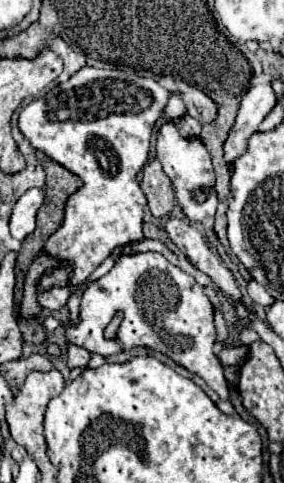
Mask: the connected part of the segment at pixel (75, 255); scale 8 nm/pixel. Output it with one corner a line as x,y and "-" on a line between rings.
81,68
67,82
49,90
45,98
33,100
21,110
19,130
33,144
33,148
45,152
49,158
53,158
83,180
83,186
73,196
69,196
65,204
65,220
61,228
45,242
45,254
57,260
57,266
53,266
51,270
71,268
73,274
69,276
69,282
65,286
53,286
49,290
41,288
37,292
37,302
43,308
61,310
71,298
71,288
83,284
83,280
115,250
115,246
131,244
143,238
141,224
147,198
137,182
137,174
147,162
151,132
155,122
163,116
169,96
171,92
153,78
101,68

